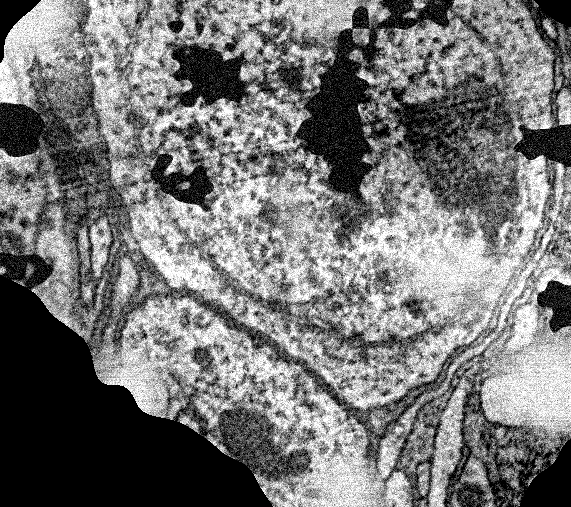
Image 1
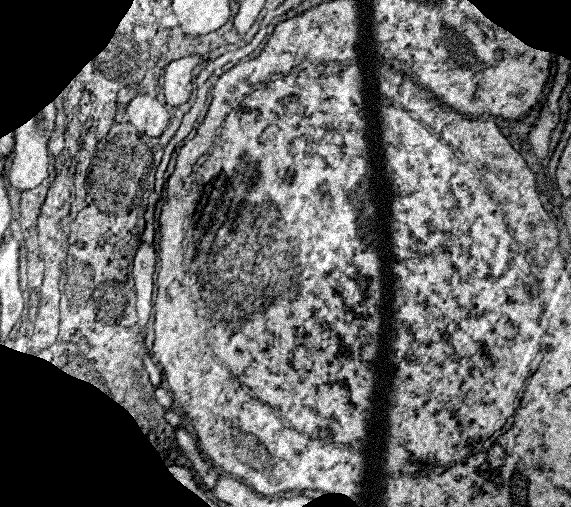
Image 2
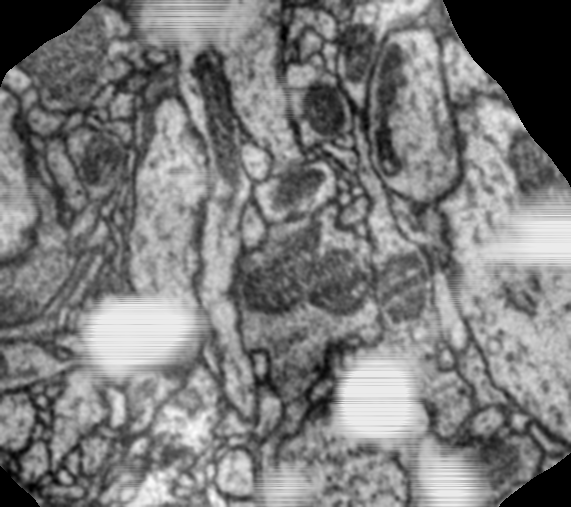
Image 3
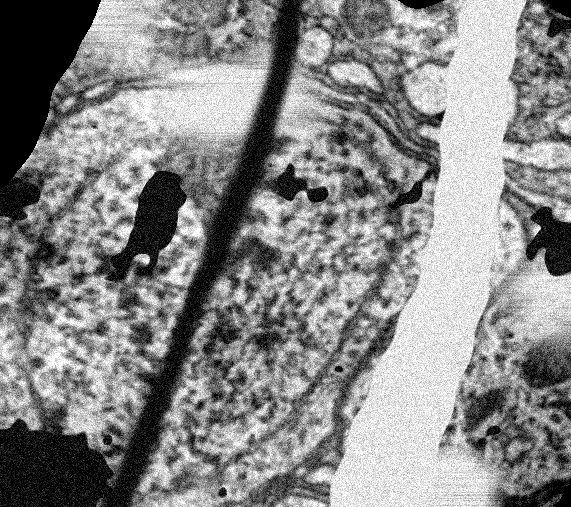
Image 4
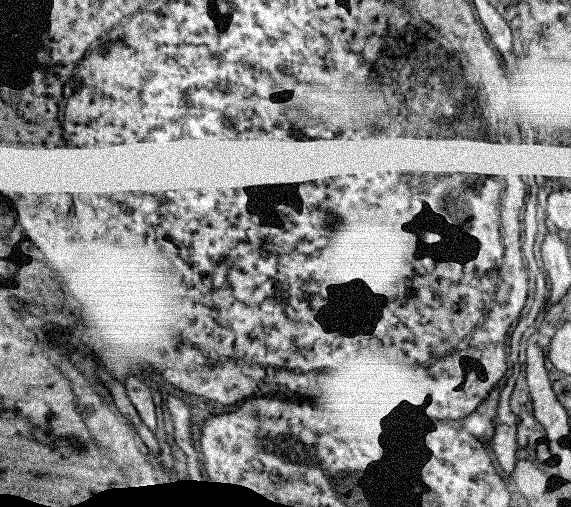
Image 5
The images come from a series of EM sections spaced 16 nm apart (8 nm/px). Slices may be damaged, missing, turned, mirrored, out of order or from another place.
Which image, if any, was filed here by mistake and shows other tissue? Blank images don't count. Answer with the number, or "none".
3

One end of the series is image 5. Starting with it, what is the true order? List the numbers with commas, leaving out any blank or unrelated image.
5, 2, 4, 1

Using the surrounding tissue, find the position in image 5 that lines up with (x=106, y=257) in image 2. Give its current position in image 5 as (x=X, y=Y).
(x=533, y=18)

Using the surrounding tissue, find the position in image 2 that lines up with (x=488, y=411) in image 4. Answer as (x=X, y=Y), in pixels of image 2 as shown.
(x=464, y=43)

